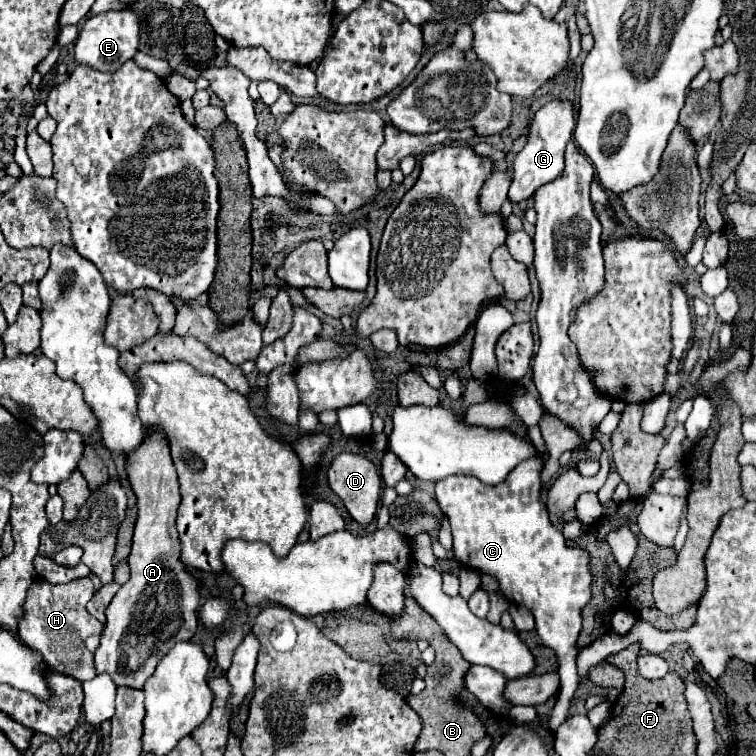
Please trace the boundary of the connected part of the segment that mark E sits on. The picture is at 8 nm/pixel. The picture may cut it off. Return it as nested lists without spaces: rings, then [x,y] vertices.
[[[108,11],[94,15],[84,21],[84,27],[76,39],[74,45],[74,57],[76,63],[86,65],[96,71],[116,71],[120,69],[128,59],[134,57],[140,41],[140,25],[138,15],[134,11]]]

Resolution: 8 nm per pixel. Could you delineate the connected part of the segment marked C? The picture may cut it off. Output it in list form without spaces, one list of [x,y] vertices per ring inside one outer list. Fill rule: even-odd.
[[[540,455],[530,457],[516,465],[510,475],[496,487],[484,485],[476,477],[444,477],[436,481],[436,501],[442,513],[448,515],[454,535],[454,555],[460,565],[470,567],[478,573],[486,573],[498,579],[502,595],[510,603],[526,605],[534,619],[536,619],[536,633],[540,641],[550,647],[558,661],[560,673],[560,695],[554,707],[554,715],[550,717],[550,729],[556,729],[566,717],[570,699],[578,687],[578,671],[576,671],[576,657],[578,657],[578,633],[580,633],[580,611],[590,599],[590,567],[588,567],[588,553],[578,547],[568,547],[562,531],[558,531],[550,519],[548,509],[542,501],[542,479],[540,473],[544,471],[544,459]]]

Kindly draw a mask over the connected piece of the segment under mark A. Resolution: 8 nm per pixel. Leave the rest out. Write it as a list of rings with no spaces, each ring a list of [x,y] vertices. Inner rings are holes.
[[[152,433],[152,437],[144,439],[144,445],[128,459],[126,471],[138,499],[138,519],[128,557],[130,581],[120,587],[106,609],[106,625],[94,663],[96,673],[108,673],[116,685],[142,689],[148,677],[152,677],[160,657],[164,657],[176,641],[194,637],[198,629],[196,609],[200,605],[200,589],[198,579],[188,573],[180,561],[180,541],[174,527],[180,505],[178,477],[168,453],[168,443],[160,433]],[[168,603],[174,605],[170,611],[166,609]]]

